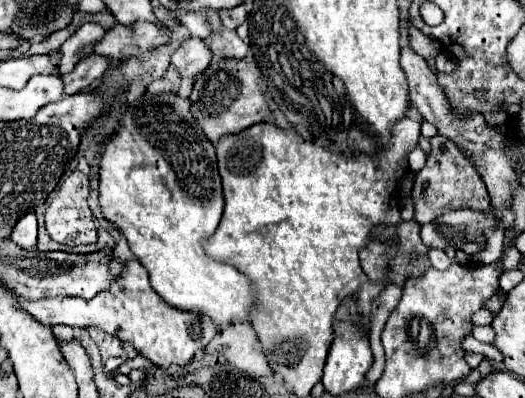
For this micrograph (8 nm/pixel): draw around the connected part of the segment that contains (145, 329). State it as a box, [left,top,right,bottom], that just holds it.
[19,258,217,370]

